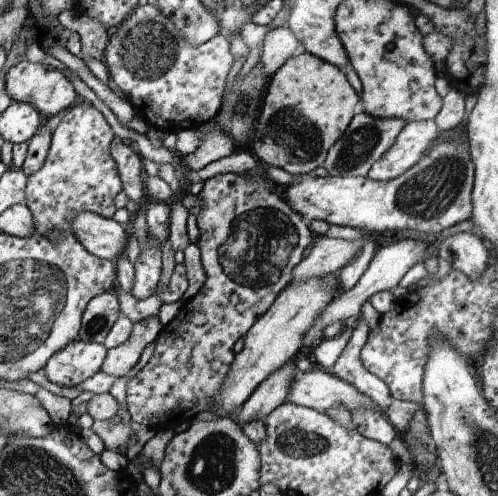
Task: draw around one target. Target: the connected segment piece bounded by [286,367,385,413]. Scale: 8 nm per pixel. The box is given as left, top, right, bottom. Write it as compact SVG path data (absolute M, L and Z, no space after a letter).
M320 367L307 372L298 370L290 384L286 401L317 411L344 405L349 411L364 406L368 410L385 412L382 408L378 408L374 400L354 388L354 385L348 384L331 371L325 371Z

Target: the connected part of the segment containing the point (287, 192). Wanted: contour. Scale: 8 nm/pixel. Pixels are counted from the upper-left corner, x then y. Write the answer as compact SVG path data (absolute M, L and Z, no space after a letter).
M461 141L434 142L432 148L422 156L418 164L414 164L408 172L403 172L394 180L375 181L366 177L349 176L314 176L300 174L290 186L280 187L280 193L294 212L301 214L306 220L324 220L328 224L352 226L368 230L371 236L382 232L440 232L472 216L472 189L475 181L475 166L470 149L462 146Z

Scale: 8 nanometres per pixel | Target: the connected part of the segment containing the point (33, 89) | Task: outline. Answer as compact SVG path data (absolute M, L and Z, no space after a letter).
M27 59L18 62L6 72L4 86L8 96L14 101L33 104L43 116L44 121L66 108L72 108L80 100L72 82L64 73L51 65L34 63Z

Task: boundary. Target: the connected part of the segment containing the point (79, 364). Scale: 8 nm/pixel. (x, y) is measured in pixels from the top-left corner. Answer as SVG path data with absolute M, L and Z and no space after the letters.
M77 339L49 358L42 373L60 387L76 387L100 372L106 355L104 345Z

